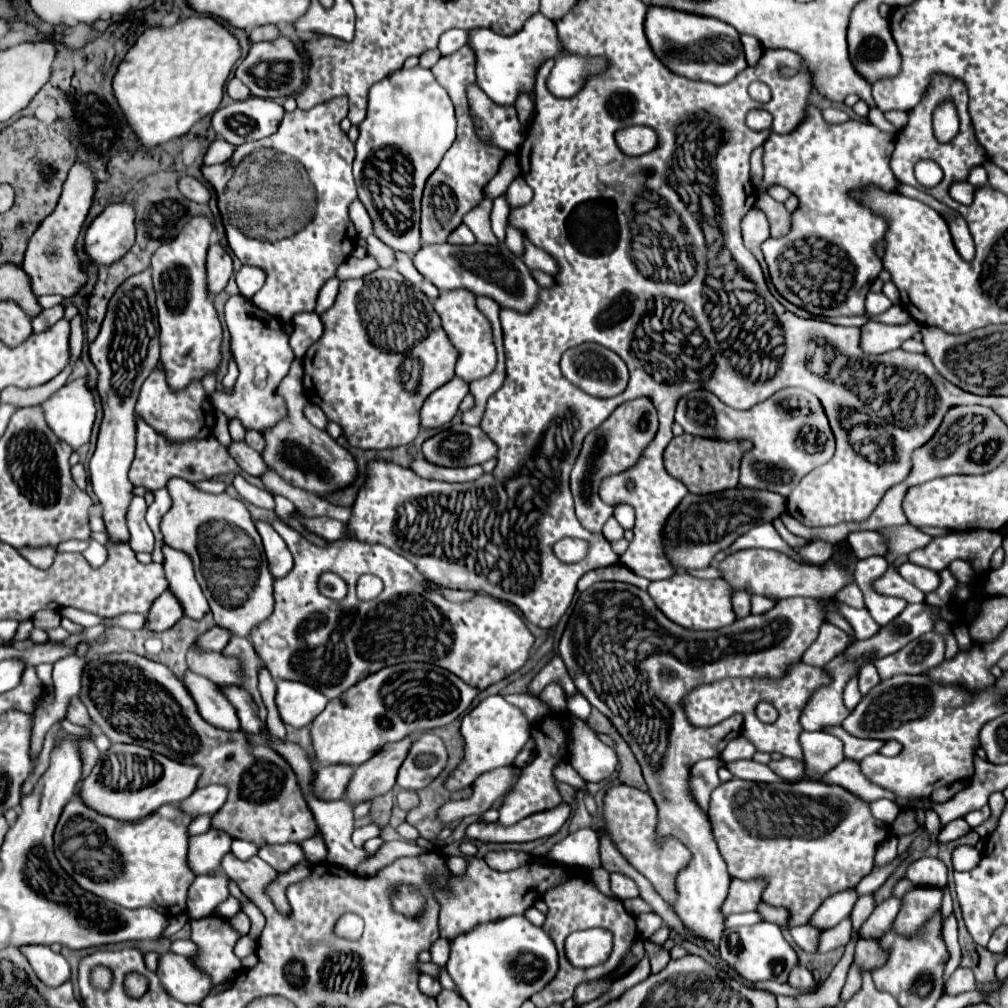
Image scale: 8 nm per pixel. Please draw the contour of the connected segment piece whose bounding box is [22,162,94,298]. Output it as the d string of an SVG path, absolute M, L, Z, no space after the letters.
M76 162L68 172L68 180L64 182L64 190L56 210L40 224L40 228L28 242L22 268L24 272L28 272L32 280L32 292L36 292L36 296L62 294L64 298L72 298L86 286L88 274L82 266L82 260L76 254L76 242L88 216L88 210L92 206L92 200L94 200L94 172L90 172L86 164Z

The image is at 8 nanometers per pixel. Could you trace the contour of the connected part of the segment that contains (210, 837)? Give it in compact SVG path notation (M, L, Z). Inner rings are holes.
M210 828L206 834L190 838L190 868L198 874L214 874L220 870L224 854L230 852L230 834Z

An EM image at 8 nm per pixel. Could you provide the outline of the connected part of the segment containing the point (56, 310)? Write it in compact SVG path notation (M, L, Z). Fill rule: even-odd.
M54 306L54 308L50 308L50 310L42 310L42 312L32 320L34 332L42 332L42 330L54 326L62 316L64 316L64 306Z

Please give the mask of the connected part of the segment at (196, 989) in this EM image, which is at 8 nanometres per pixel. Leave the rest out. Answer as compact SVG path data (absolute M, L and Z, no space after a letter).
M172 952L160 956L158 976L170 996L188 1004L200 1004L214 988L212 978L200 966Z

